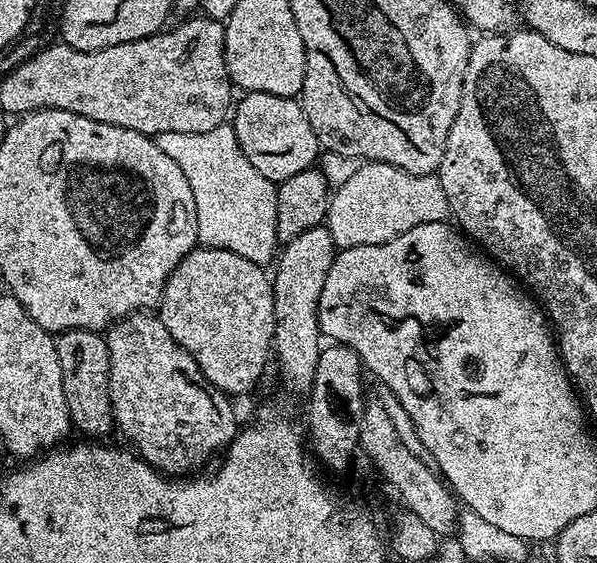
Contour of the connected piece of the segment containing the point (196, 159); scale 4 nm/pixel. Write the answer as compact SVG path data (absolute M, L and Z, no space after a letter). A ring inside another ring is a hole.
M226 123L211 131L188 133L167 131L155 138L159 151L171 155L179 163L179 171L191 183L195 195L197 240L206 249L235 251L243 259L262 267L278 256L277 185L269 181L251 163L239 147L232 124Z

